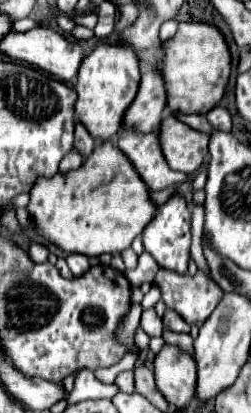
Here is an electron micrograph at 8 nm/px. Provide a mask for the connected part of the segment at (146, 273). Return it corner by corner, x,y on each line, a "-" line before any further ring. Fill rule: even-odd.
143,251
141,255
139,255
139,265
137,265
137,269
133,269
133,271
125,271
125,277
129,279
129,283
133,285
133,287
139,287
141,283
145,283
145,281
153,281
155,279
155,273
159,271
159,265
157,265
157,261
147,253
147,251

